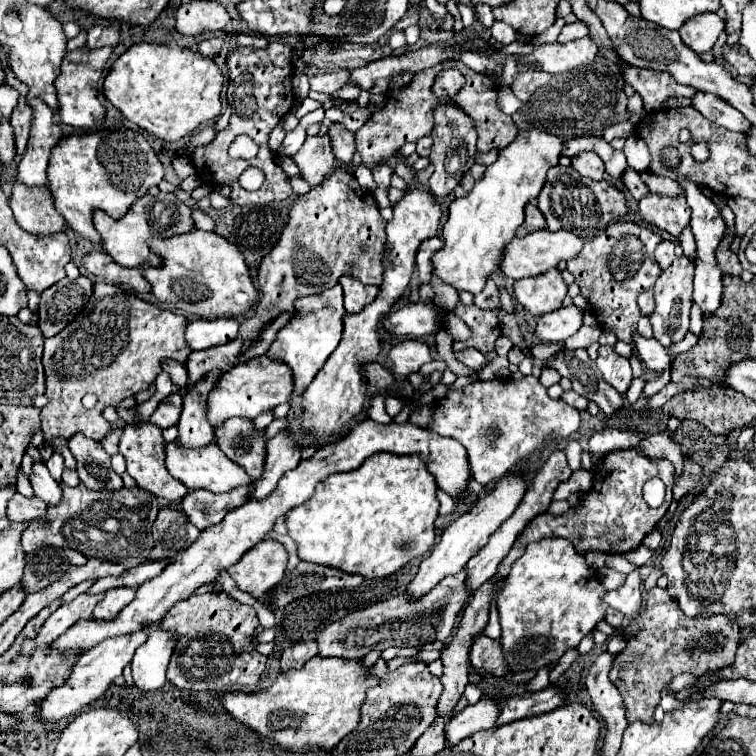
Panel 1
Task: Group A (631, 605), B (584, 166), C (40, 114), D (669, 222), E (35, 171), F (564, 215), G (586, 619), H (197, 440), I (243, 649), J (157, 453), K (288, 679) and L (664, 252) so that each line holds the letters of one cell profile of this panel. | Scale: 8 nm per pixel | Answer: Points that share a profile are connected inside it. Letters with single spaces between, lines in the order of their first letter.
A
B
C E
D
F
G
H
I
J
K
L

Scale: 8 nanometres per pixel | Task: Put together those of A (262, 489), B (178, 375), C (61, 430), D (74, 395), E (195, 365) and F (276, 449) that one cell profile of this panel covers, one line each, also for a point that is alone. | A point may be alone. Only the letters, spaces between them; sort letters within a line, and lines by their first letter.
A F
B
C D
E

